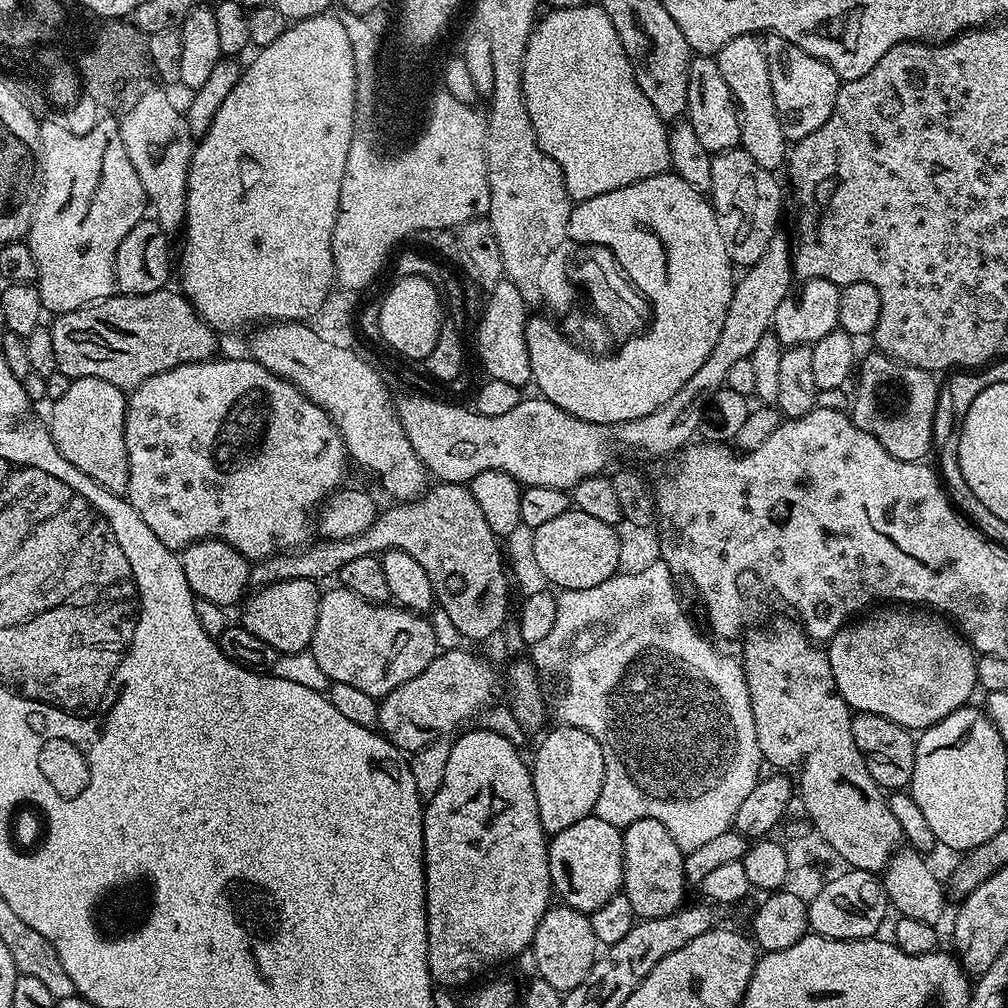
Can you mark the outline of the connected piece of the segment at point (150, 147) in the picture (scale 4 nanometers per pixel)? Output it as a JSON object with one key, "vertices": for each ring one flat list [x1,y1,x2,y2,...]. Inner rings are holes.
{"vertices":[[148,88,136,101,132,104,132,109,125,114,124,117,119,117,118,123,120,125,120,133,122,134,122,142,126,146,126,158,130,158,131,164,134,165,134,171,138,174,138,182,142,182,142,190,144,191,144,199,150,205,151,215,158,222,158,226,162,226,162,230,170,238,175,237,184,227,184,219,186,218,186,198,188,197,188,167,192,165,192,150,194,147,194,137,192,132,188,129,187,119,182,115,178,109,172,105,172,100,163,92,165,89,160,88]]}

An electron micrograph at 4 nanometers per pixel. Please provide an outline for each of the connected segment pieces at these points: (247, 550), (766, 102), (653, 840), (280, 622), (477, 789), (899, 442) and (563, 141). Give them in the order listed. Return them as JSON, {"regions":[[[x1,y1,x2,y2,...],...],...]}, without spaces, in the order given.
{"regions":[[[251,358,220,359,195,360,189,364,174,366,174,370,154,374,154,378,146,378,146,382,131,389,127,397,128,409,124,423,126,454,130,462,130,482,126,498,134,506,134,510,138,510,142,522,146,522,150,530,154,530,158,542,173,550,183,550,201,538,211,538,234,546,238,554,245,556,249,562,255,562,279,552,303,548,314,536,314,513,345,483,344,471,347,470,348,464,350,465,350,457,348,449,344,446,344,439,340,437,340,432,326,414,326,410,322,410,322,406,310,402,310,398,306,398,302,390,278,378,273,372,266,370,266,366]],[[759,35,739,36,720,52,715,53,718,70,730,86,730,94,736,100,736,110,740,113,740,147,758,162,767,172,775,173,776,168,783,169,788,159,790,141,784,136,778,110,774,106,774,90,770,86,770,66,766,66,766,54]],[[642,818,623,829,624,834,624,887,622,895,630,898,634,914,640,920,662,918,677,912,685,903,685,853,670,838,666,826,654,818]],[[294,578,274,582,274,586,255,589,243,601,242,627,250,630,250,634,262,638,262,642,274,646,278,654,309,651,314,638,314,626,318,622,318,606,322,595,321,589,316,588,319,588,317,581]],[[479,731,457,735,457,740,451,741,442,786,438,786,438,794,427,801,424,809,428,969,433,981,448,990,470,983,487,968,518,955,523,948,525,951,554,900,548,869,549,841,539,822,529,765,524,765,521,749,502,734]],[[872,350,868,357,861,359,858,364,858,380,860,376,860,385,851,397,850,415,852,420,858,426,858,430,866,430,894,458,899,460,911,460,920,462,925,459,924,455,928,451,933,451,934,440,932,444,932,427,936,424,936,380,937,377,931,372,923,372,914,366,900,364,896,360,890,359,879,350]],[[592,2,581,8,557,8,549,11,548,14,549,16,545,20,543,17,533,27,532,36,528,39,528,49,524,55,522,91,524,92,526,110,530,114,530,122,536,131,538,146,550,158,554,158,554,162,558,162,558,166,564,175,569,196,576,202,598,198,598,194,606,194,610,190,630,186,642,178,661,176,664,172,669,171,671,162,670,146,668,145,669,129,666,127,666,122,658,114,658,110,654,110,654,106,650,106,650,98,646,98,646,94,642,94,642,90,636,81,636,70,632,67,630,58,618,38,618,30,614,30,614,22,610,22,610,18,603,10]]]}

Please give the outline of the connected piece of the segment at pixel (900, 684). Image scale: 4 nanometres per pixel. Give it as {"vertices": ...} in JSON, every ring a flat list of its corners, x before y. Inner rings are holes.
{"vertices":[[912,606,885,608,888,608,885,612,876,612,873,616,865,615,860,618,865,620,857,619,855,622,845,623,844,627,827,641,826,651,836,690,842,694,853,713,878,714,890,722,901,724,903,728,923,730,931,724,937,724,942,718,946,718,946,714,965,707,971,701,968,699,971,698,972,691,977,691,978,688,977,653,951,623,927,611,917,610]]}

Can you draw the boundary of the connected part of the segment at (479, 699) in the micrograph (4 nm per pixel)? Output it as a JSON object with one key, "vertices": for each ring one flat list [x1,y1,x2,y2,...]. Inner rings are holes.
{"vertices":[[464,648,441,651,410,682,402,682,390,694,379,701,380,709,376,719,379,731,394,747,405,754,421,752,428,744,455,733,459,724,464,724,476,711,493,707,496,691,502,688,502,680,480,656]]}

